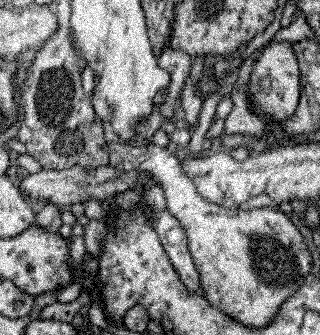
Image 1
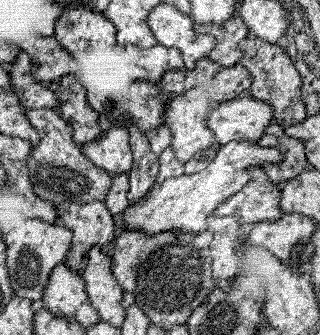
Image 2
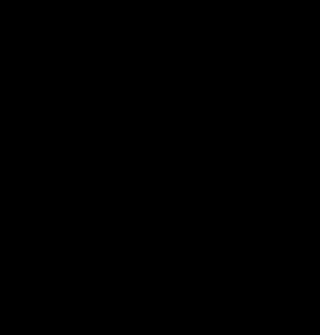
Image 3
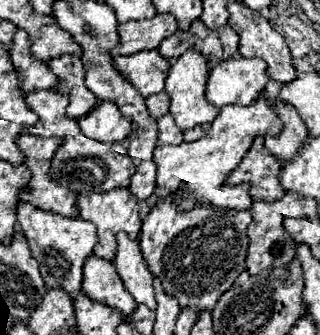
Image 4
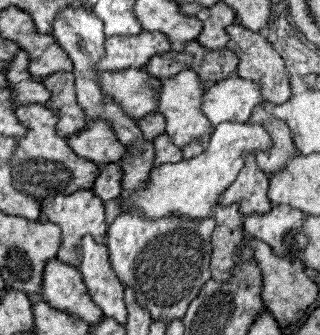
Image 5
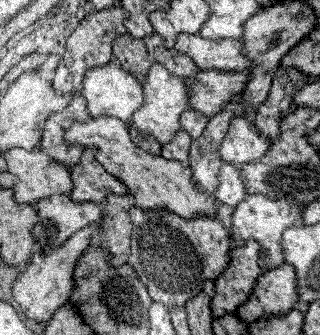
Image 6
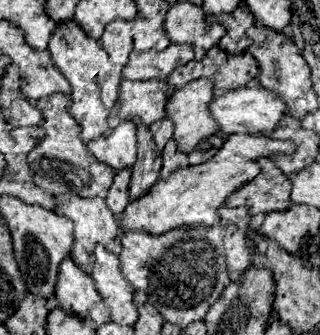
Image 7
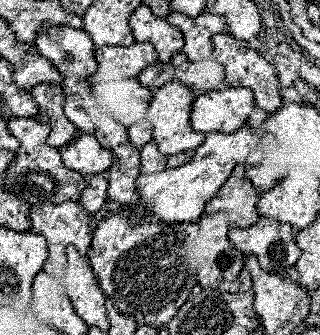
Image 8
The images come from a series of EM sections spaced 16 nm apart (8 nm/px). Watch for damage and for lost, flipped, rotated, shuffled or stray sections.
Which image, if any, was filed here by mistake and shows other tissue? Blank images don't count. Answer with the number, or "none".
1

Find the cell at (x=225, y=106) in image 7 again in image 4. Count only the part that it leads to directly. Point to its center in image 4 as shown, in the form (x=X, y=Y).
(x=240, y=81)

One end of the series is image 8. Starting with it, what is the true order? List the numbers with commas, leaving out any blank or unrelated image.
8, 4, 5, 6, 2, 7

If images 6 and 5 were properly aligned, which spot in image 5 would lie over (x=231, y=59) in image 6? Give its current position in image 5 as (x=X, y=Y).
(x=111, y=58)

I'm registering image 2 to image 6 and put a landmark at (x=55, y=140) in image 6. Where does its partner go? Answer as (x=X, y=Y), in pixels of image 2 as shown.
(x=293, y=161)

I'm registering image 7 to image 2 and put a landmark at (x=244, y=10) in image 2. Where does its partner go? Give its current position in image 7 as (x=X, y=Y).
(x=252, y=0)

